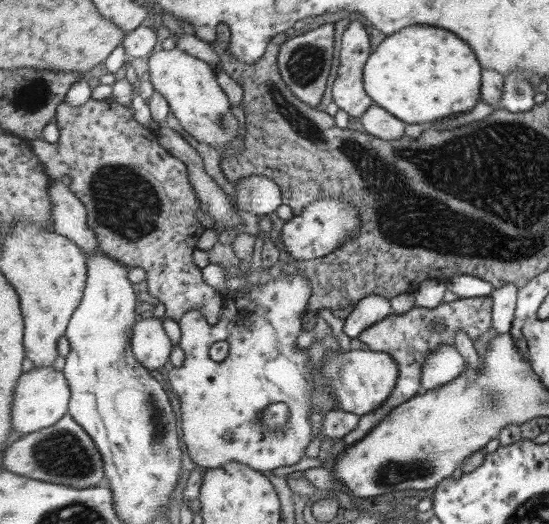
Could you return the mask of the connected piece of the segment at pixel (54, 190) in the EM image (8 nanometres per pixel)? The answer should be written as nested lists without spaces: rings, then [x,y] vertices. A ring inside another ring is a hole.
[[[56,181],[51,185],[54,231],[72,238],[89,258],[101,250],[97,235],[88,227],[86,206],[69,188],[66,181]]]

